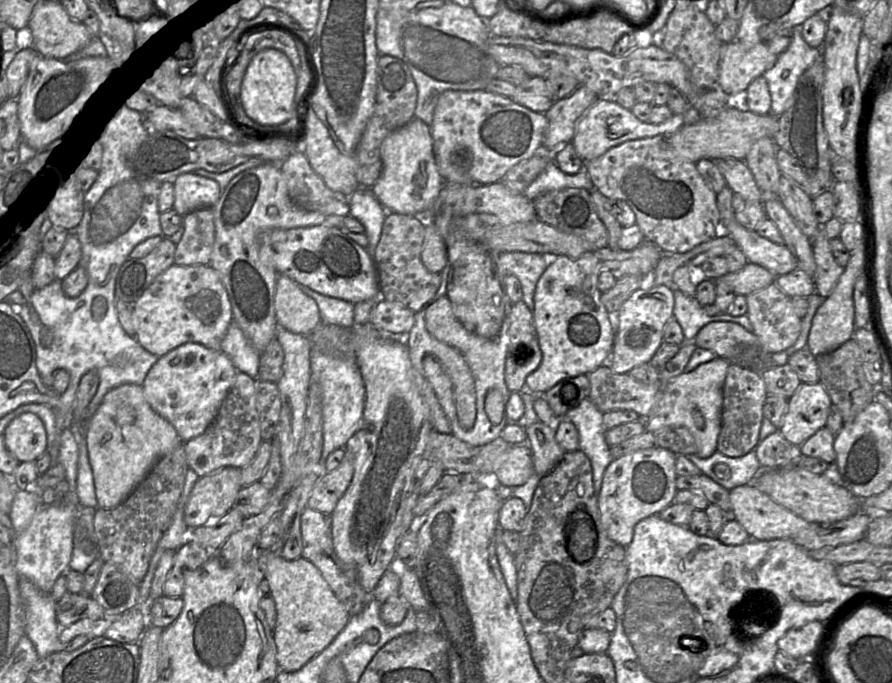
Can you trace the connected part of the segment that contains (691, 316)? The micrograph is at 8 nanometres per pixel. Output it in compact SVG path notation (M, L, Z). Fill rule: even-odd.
M674 289L673 318L681 326L685 341L693 342L700 329L711 322L734 322L741 325L748 332L753 333L753 326L746 314L731 316L724 312L709 316L705 313L703 307L695 297L687 296L680 290Z

